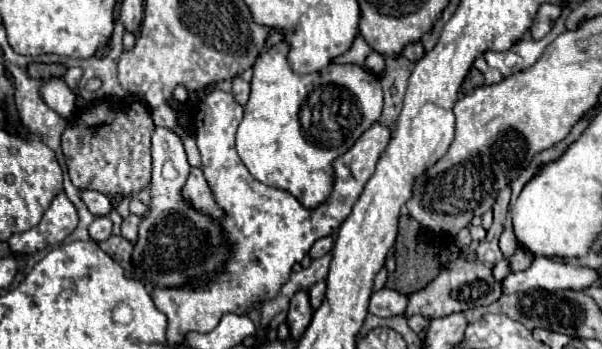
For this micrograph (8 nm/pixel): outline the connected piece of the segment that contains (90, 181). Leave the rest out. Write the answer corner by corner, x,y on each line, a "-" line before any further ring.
99,100
91,108
73,118
61,138
67,172
79,190
97,190
107,196
125,196
147,188
151,180
151,134
153,118
143,102
133,100
121,108
113,100

